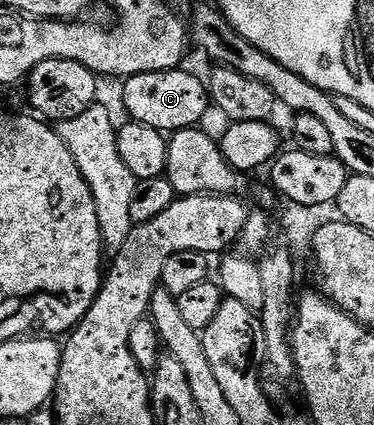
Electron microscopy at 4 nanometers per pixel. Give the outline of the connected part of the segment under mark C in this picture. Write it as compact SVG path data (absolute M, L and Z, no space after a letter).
M187 68L171 69L170 71L158 71L157 73L143 73L127 78L124 85L124 109L131 120L138 123L146 123L146 127L154 127L160 133L171 135L179 129L190 129L201 124L200 120L210 110L210 94L208 86L200 81L192 73L187 73Z

